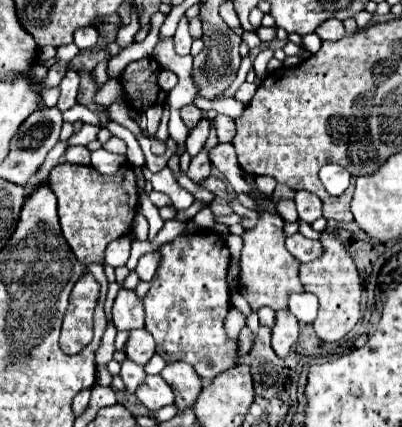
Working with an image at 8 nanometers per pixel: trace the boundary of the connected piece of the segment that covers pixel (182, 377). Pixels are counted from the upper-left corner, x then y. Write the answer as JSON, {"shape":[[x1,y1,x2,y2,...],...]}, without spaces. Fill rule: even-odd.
{"shape":[[176,361,172,365,166,365,160,375,172,387,174,405,178,407,178,411,190,409,196,403,196,397,202,389,202,381,200,377,196,377,194,369,188,363]]}

